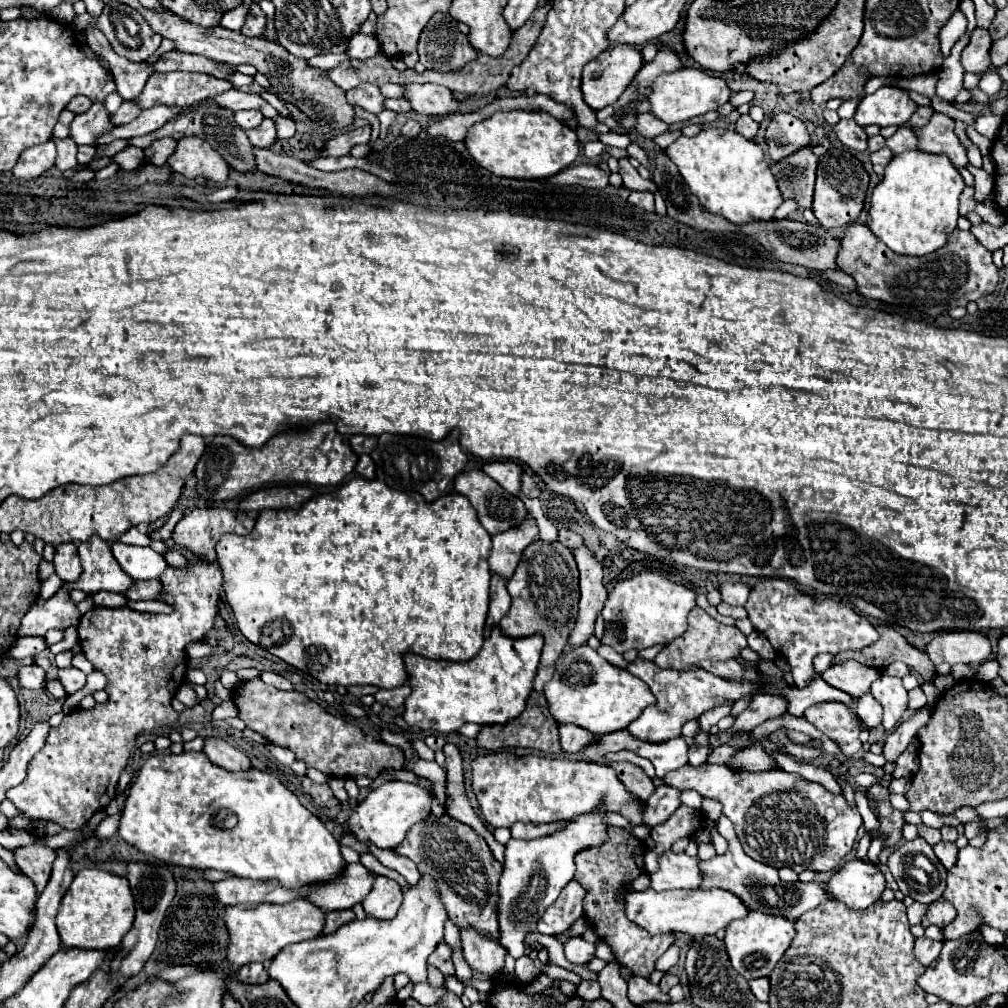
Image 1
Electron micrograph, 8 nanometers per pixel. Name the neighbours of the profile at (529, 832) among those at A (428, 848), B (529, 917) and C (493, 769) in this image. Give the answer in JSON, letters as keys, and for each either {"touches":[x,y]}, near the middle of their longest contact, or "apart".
{"A":"apart","B":{"touches":[542,835]},"C":{"touches":[539,823]}}

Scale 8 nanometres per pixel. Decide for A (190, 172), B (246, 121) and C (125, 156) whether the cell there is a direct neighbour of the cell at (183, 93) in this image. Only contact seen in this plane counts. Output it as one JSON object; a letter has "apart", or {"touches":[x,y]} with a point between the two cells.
{"A":"apart","B":"apart","C":"apart"}

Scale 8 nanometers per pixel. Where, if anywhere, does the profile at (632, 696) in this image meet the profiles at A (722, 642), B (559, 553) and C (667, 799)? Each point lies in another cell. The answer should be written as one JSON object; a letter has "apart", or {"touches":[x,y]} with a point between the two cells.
{"A":"apart","B":{"touches":[560,656]},"C":"apart"}

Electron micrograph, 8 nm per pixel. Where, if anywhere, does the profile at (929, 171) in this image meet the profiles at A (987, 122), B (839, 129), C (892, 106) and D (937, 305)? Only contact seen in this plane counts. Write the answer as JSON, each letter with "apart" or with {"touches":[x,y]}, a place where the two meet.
{"A":"apart","B":"apart","C":"apart","D":{"touches":[905,254]}}

